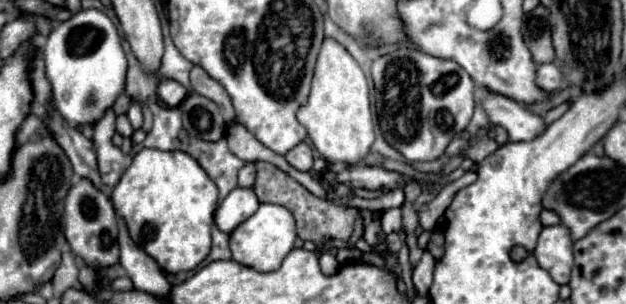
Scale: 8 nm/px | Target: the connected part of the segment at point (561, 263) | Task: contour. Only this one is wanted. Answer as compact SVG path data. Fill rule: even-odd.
M557 224L543 228L533 254L539 266L545 268L557 284L569 284L573 266L573 240L567 226Z

